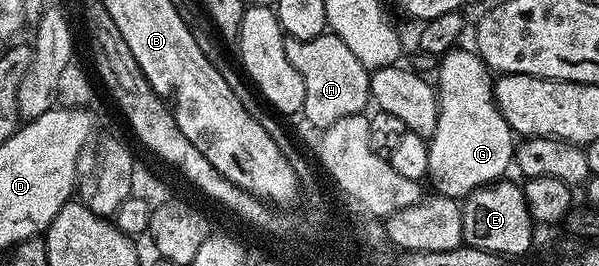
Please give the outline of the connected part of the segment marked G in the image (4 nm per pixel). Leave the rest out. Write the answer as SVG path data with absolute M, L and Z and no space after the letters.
M453 47L438 60L440 69L434 79L434 91L439 101L437 128L428 145L428 176L436 183L435 191L453 198L462 198L473 188L503 177L514 158L514 133L496 104L493 73L475 51L467 52L460 47Z

